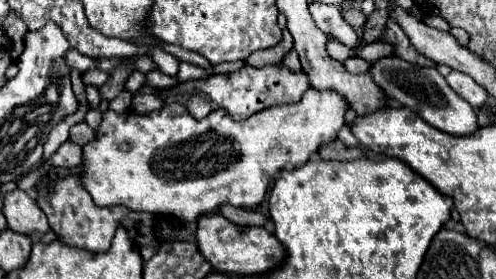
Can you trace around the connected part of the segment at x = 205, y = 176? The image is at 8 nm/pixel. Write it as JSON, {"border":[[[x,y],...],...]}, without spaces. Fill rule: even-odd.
{"border":[[[307,89],[299,103],[263,109],[263,113],[257,113],[247,121],[231,121],[225,109],[215,109],[209,113],[209,117],[195,119],[187,107],[179,103],[169,103],[163,109],[147,115],[117,115],[113,111],[105,111],[103,121],[97,127],[97,139],[83,147],[83,183],[87,185],[87,191],[95,203],[101,207],[125,205],[131,211],[145,211],[153,215],[161,213],[185,223],[193,223],[197,217],[217,211],[217,207],[223,203],[251,209],[265,199],[271,179],[281,169],[287,165],[299,167],[307,163],[311,155],[321,149],[321,145],[335,141],[337,131],[345,125],[345,109],[347,101],[343,101],[343,97],[337,93],[311,93],[311,89]],[[121,143],[127,143],[129,151],[121,151]]]}

